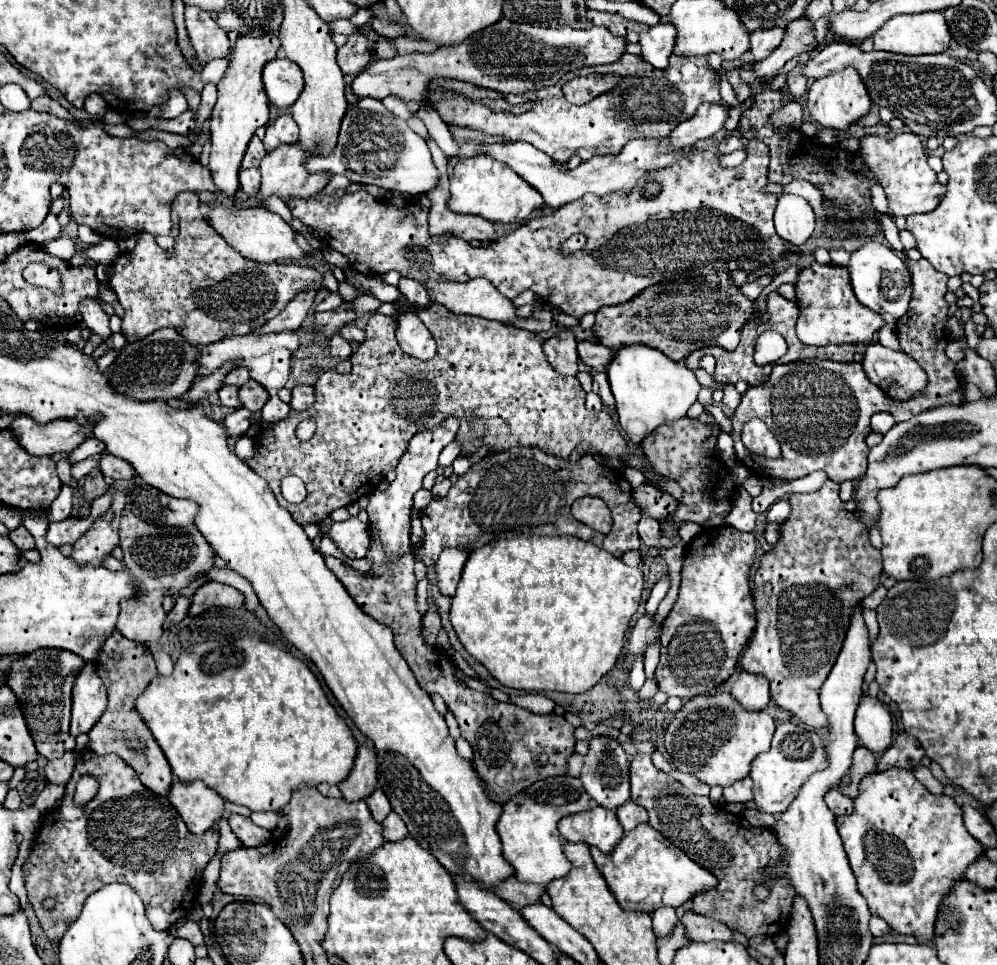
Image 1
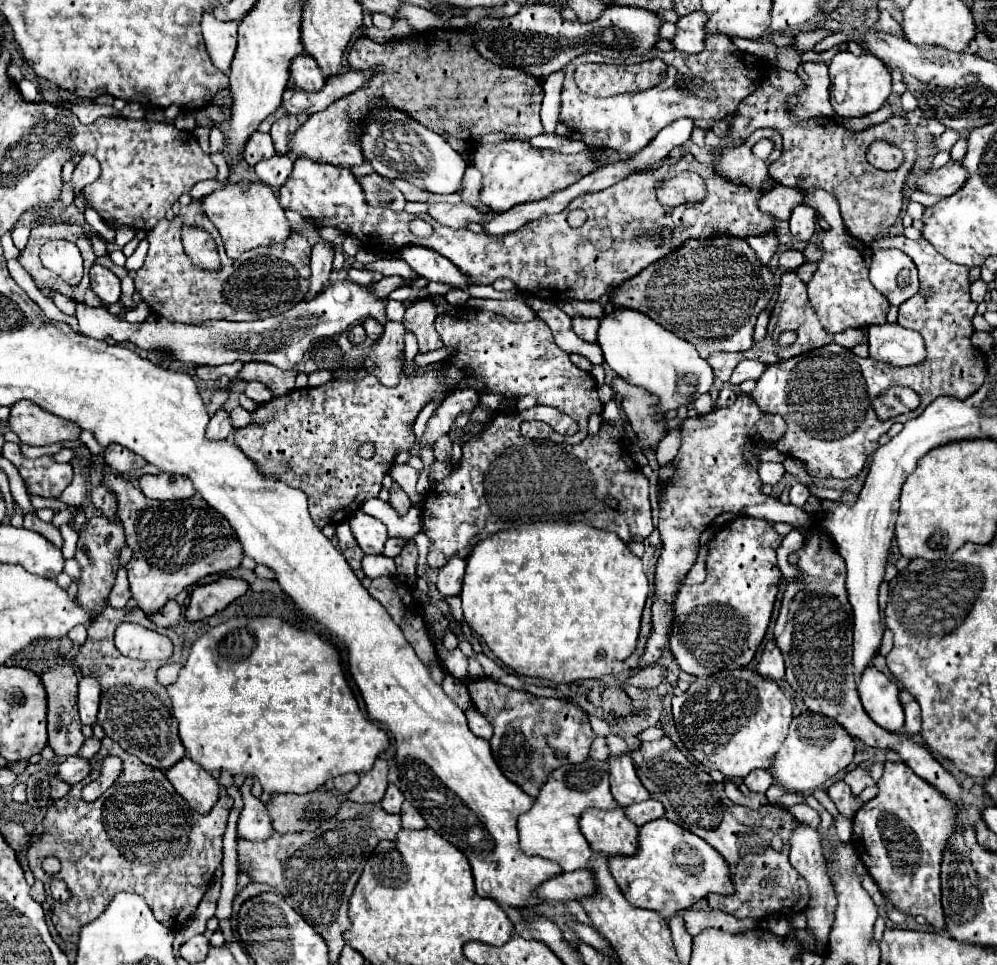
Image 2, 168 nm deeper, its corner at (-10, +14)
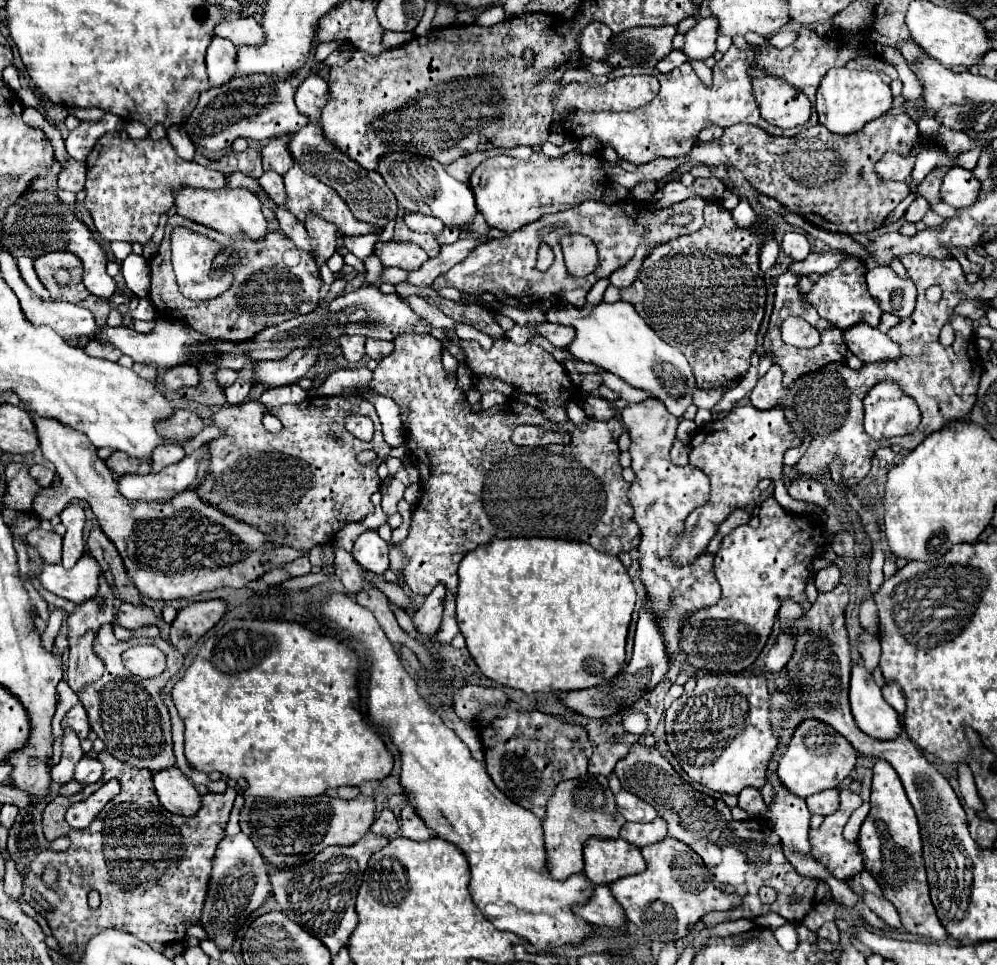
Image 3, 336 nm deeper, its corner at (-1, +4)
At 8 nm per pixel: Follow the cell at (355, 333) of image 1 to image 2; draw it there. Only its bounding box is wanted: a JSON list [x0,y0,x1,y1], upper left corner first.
[363,318,383,340]

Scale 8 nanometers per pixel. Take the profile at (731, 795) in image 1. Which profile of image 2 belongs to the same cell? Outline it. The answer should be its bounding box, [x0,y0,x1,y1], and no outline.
[743,770,773,792]

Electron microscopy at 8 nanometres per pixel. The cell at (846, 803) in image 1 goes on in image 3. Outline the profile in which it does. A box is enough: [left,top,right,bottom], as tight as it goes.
[806,790,840,816]

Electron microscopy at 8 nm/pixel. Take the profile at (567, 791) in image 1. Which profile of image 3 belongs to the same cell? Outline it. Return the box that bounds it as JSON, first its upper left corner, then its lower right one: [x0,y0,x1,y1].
[542,774,626,880]

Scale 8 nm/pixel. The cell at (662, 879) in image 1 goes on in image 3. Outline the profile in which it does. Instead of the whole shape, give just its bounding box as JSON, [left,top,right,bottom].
[610,838,742,944]

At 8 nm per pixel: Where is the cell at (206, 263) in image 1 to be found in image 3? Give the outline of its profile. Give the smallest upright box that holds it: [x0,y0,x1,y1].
[150,214,322,342]

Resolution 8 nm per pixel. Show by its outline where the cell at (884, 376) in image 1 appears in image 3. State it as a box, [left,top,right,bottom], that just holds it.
[844,324,900,364]

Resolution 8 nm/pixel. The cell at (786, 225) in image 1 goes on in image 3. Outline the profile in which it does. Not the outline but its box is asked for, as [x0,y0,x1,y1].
[782,232,810,262]

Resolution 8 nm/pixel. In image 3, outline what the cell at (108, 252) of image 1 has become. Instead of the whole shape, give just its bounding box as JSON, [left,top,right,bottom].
[122,254,150,298]

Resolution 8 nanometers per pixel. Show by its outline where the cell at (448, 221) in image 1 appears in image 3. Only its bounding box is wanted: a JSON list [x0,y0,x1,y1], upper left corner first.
[404,212,444,232]

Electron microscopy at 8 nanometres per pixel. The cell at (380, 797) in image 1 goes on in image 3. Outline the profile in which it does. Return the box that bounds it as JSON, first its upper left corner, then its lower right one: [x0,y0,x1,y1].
[370,810,398,838]

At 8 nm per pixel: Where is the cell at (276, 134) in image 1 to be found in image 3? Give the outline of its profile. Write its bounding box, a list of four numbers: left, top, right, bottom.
[262,136,294,174]

